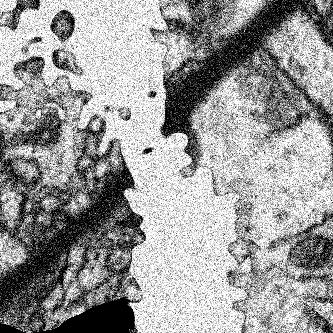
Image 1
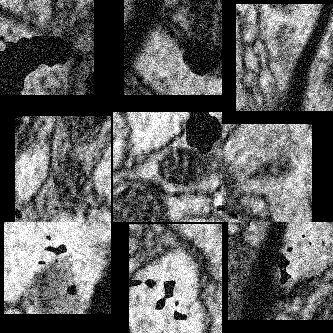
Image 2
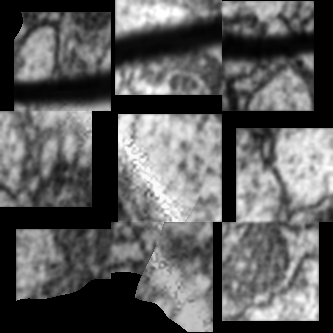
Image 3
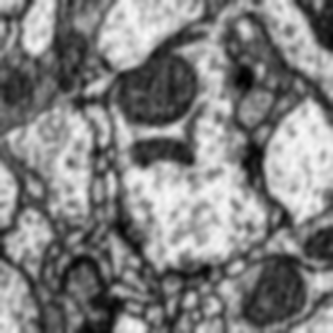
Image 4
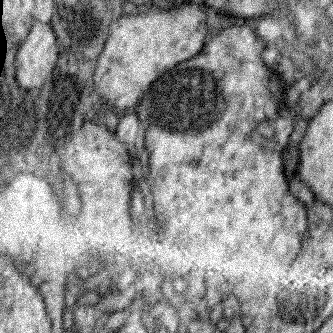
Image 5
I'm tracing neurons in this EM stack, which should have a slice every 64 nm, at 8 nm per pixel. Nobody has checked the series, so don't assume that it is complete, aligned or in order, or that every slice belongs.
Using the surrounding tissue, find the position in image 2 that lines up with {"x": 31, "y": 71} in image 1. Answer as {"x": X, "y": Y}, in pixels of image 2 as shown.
{"x": 70, "y": 210}

